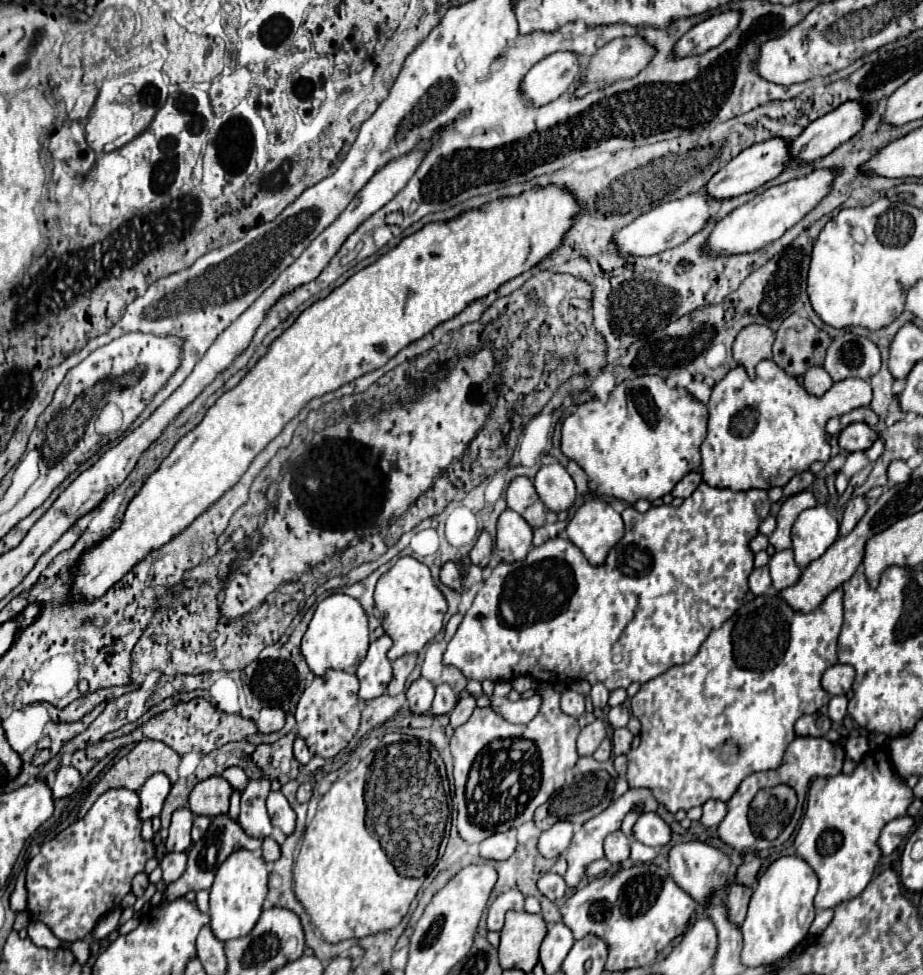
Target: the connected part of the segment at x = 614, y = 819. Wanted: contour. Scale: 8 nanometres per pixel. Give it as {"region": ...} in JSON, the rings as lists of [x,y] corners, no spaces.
{"region":[[[629,788],[629,790],[627,790],[621,798],[617,798],[605,812],[601,812],[601,814],[597,814],[595,818],[587,820],[587,822],[581,826],[581,830],[575,832],[575,836],[573,836],[573,840],[571,840],[571,846],[567,848],[567,864],[569,864],[567,874],[565,874],[567,886],[575,888],[575,886],[583,880],[583,870],[585,870],[585,866],[587,866],[589,862],[593,862],[593,860],[603,858],[603,840],[605,840],[605,836],[607,836],[609,832],[619,830],[623,816],[625,816],[629,810],[633,810],[635,806],[643,806],[643,810],[653,812],[653,810],[657,810],[659,804],[655,802],[653,794],[651,794],[647,788]]]}

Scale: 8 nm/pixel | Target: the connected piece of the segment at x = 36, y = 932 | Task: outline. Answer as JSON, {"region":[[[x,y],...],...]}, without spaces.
{"region":[[[31,922],[27,926],[27,934],[33,940],[33,944],[37,944],[37,946],[43,946],[43,948],[59,948],[61,946],[61,940],[57,940],[53,936],[53,932],[49,932],[49,928],[45,928],[45,924],[41,924],[41,922]]]}

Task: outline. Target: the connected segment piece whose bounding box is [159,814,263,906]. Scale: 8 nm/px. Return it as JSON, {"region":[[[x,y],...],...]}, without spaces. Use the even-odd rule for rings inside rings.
{"region":[[[221,814],[221,816],[211,818],[211,826],[207,828],[205,836],[203,836],[199,842],[191,844],[191,848],[187,850],[187,858],[189,858],[189,860],[187,860],[187,868],[185,868],[183,876],[181,876],[179,880],[175,880],[173,884],[167,886],[167,890],[165,890],[163,900],[161,900],[159,906],[165,906],[165,904],[169,904],[169,902],[173,902],[173,900],[177,900],[177,898],[183,898],[183,896],[185,896],[187,892],[191,892],[191,890],[193,890],[193,892],[199,892],[199,890],[203,890],[203,888],[211,888],[217,868],[223,864],[223,860],[225,860],[231,852],[235,852],[235,850],[239,850],[239,848],[247,848],[247,850],[259,852],[259,850],[261,850],[261,844],[263,844],[263,840],[251,838],[251,836],[241,828],[239,820],[233,820],[229,814]]]}

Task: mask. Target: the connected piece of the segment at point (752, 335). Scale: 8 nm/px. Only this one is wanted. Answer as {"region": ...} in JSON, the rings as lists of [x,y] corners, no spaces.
{"region":[[[749,324],[737,334],[737,340],[733,342],[733,358],[737,360],[737,364],[745,366],[751,378],[755,376],[757,362],[771,358],[773,340],[775,334],[771,332],[771,328],[765,328],[761,324]]]}

